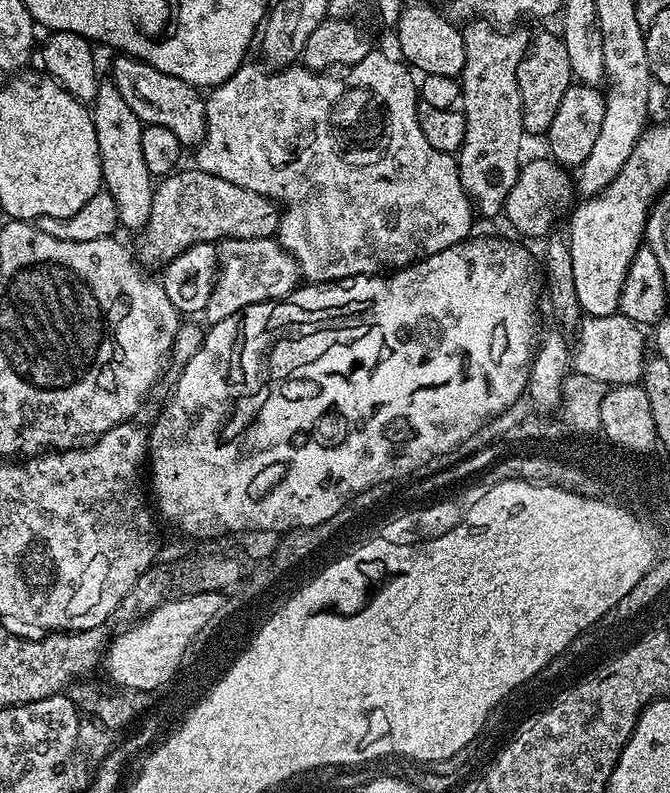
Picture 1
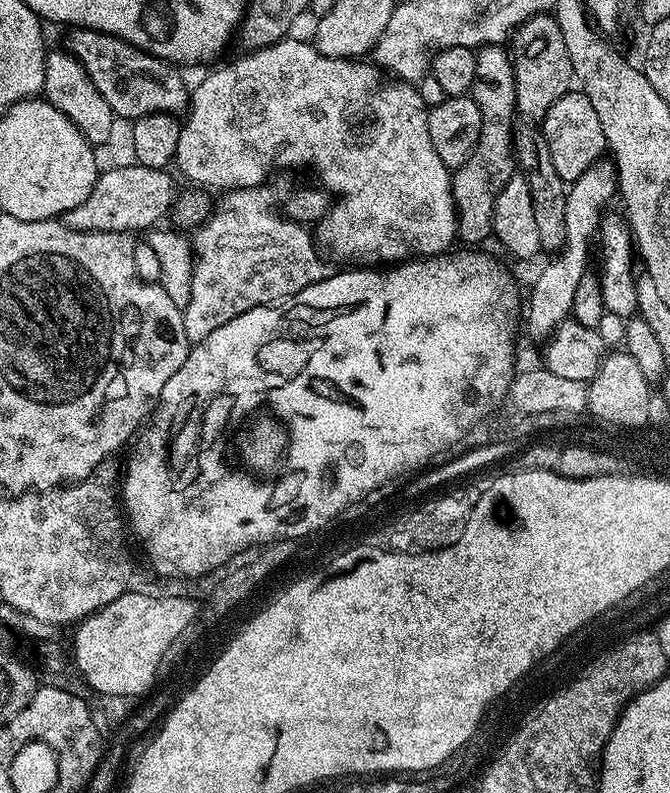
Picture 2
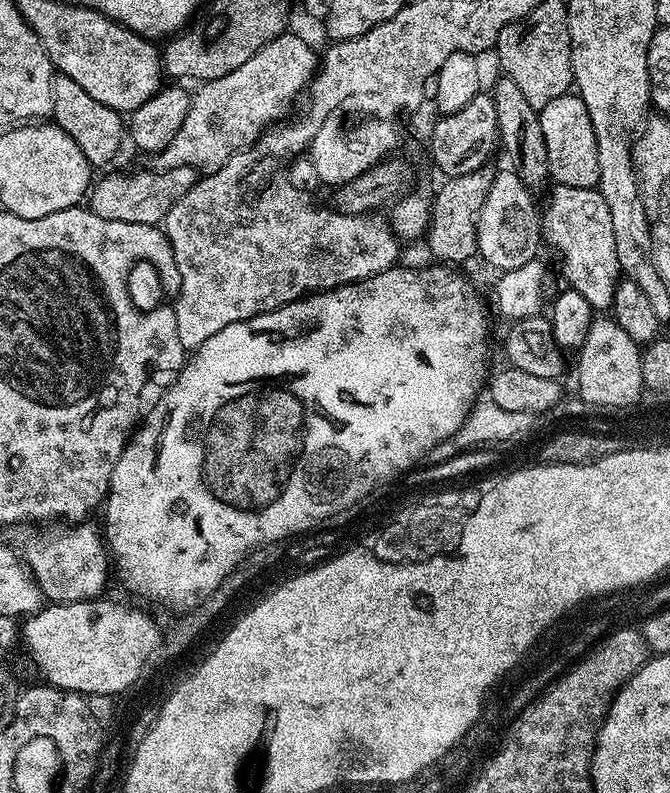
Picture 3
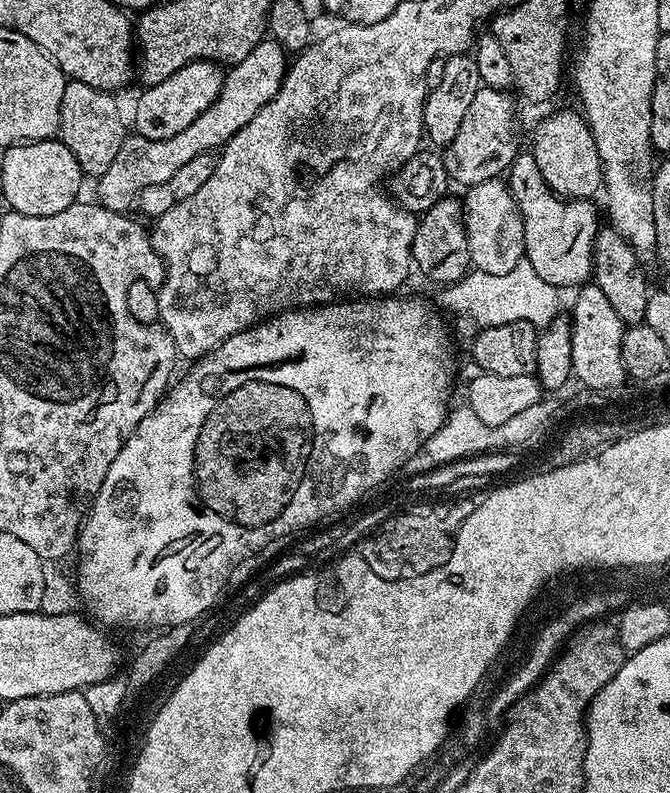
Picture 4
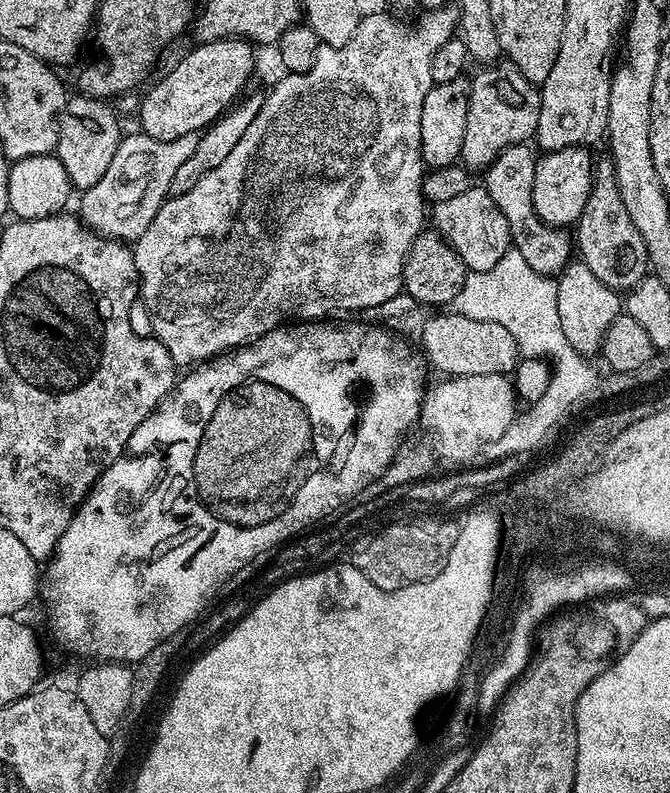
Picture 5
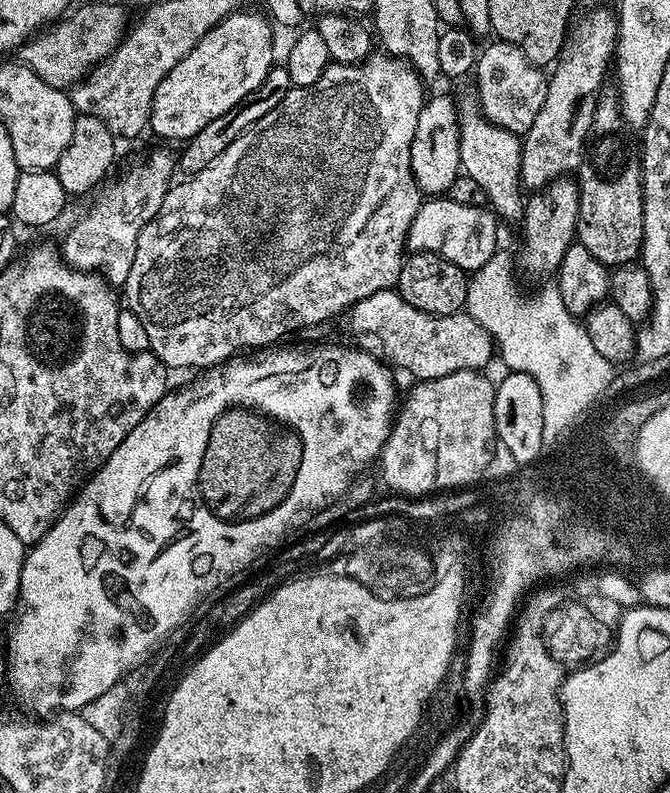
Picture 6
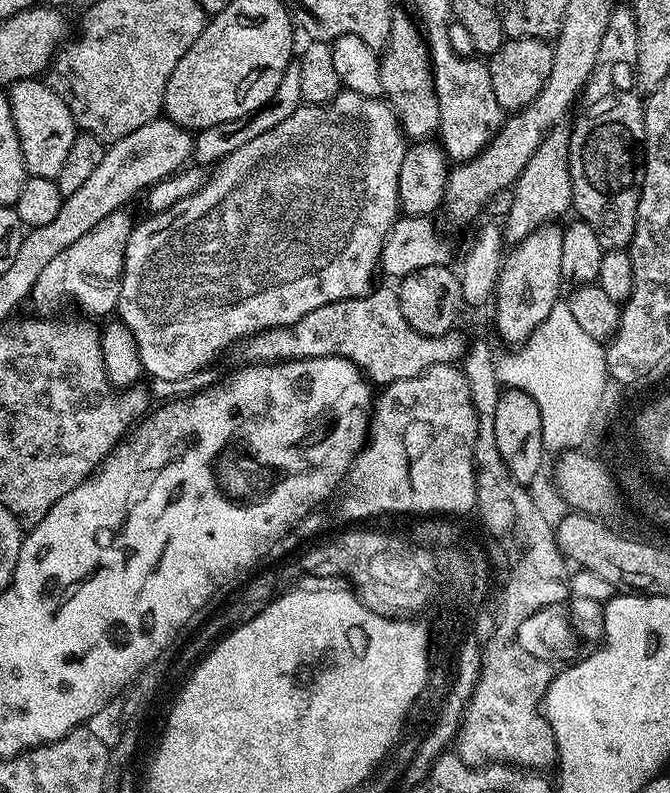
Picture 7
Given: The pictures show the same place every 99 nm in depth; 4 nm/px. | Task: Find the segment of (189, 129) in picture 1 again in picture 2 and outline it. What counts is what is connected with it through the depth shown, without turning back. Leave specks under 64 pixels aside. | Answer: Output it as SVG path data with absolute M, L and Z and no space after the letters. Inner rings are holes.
M72 28L69 33L67 51L76 56L78 62L82 62L98 94L106 98L113 117L125 116L125 121L131 122L155 112L180 114L189 107L190 84L180 77L181 69L177 65L151 56L148 52L138 50L130 42L105 32Z

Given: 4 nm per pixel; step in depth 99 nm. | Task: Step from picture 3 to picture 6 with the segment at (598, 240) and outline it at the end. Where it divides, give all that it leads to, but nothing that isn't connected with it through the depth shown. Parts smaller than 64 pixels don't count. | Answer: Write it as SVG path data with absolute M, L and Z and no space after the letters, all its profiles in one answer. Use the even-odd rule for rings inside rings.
M475 95L459 97L460 166L463 175L474 179L485 191L491 211L497 217L523 221L526 192L520 182L522 140L519 135L485 118Z

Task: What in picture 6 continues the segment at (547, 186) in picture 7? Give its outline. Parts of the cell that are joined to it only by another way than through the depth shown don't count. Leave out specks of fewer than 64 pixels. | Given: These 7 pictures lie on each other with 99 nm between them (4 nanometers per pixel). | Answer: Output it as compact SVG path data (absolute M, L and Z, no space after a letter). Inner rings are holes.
M596 8L593 12L586 13L580 21L578 20L575 21L574 27L571 29L570 39L567 41L564 51L560 53L551 69L553 72L550 72L548 76L546 102L542 106L542 110L538 110L538 118L534 118L534 126L530 126L530 130L523 133L522 136L520 182L528 190L542 189L550 182L575 173L581 167L582 161L580 159L583 156L585 159L586 145L594 132L592 123L596 113L596 104L605 91L604 75L607 72L609 75L610 65L616 55L616 37L620 35L620 26L617 13L613 9L611 12L608 8Z

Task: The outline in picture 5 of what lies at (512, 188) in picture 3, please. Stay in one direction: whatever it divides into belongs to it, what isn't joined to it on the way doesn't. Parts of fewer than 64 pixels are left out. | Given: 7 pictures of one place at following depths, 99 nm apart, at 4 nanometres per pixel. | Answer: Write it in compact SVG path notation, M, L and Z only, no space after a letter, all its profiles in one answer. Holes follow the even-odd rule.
M471 186L465 193L455 195L449 201L432 204L430 224L460 255L468 272L490 270L490 266L495 266L498 258L502 258L502 254L512 248L510 226L506 218L502 218L502 210L494 206L494 198L490 198L482 186Z

